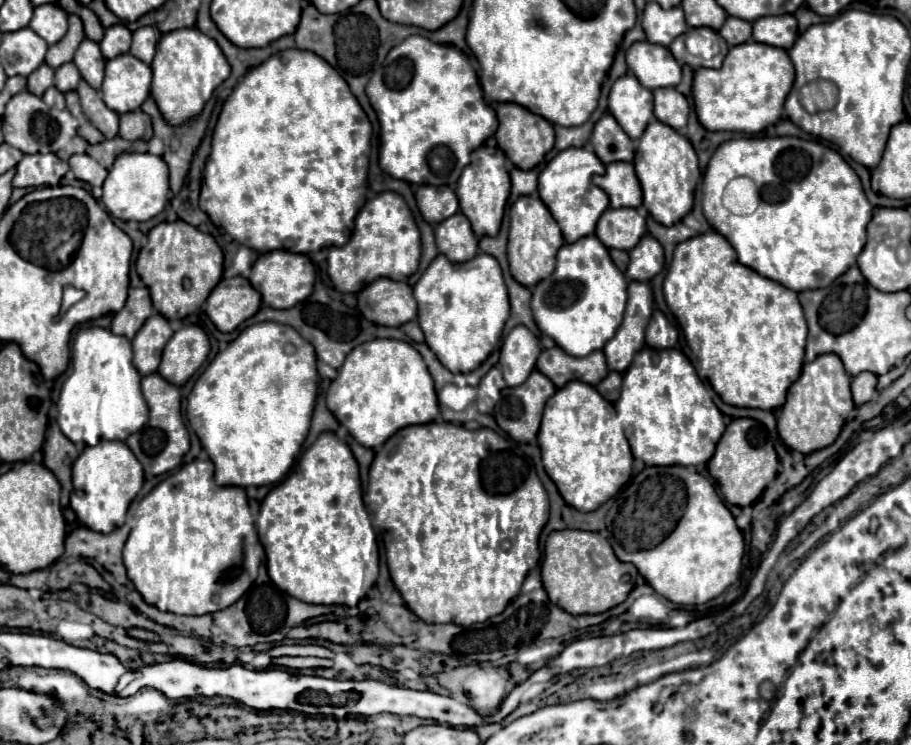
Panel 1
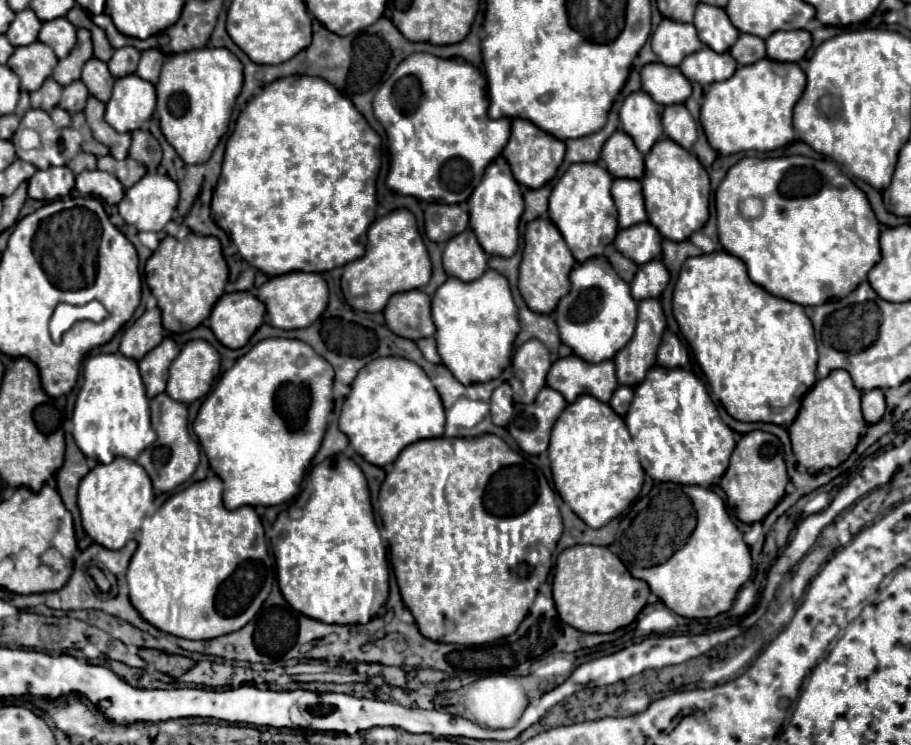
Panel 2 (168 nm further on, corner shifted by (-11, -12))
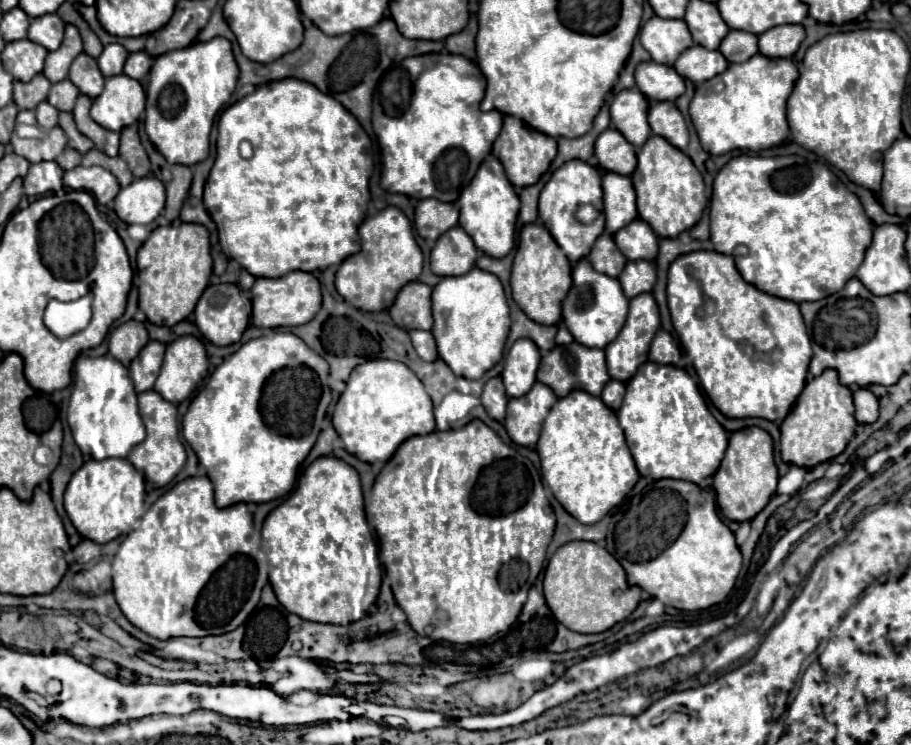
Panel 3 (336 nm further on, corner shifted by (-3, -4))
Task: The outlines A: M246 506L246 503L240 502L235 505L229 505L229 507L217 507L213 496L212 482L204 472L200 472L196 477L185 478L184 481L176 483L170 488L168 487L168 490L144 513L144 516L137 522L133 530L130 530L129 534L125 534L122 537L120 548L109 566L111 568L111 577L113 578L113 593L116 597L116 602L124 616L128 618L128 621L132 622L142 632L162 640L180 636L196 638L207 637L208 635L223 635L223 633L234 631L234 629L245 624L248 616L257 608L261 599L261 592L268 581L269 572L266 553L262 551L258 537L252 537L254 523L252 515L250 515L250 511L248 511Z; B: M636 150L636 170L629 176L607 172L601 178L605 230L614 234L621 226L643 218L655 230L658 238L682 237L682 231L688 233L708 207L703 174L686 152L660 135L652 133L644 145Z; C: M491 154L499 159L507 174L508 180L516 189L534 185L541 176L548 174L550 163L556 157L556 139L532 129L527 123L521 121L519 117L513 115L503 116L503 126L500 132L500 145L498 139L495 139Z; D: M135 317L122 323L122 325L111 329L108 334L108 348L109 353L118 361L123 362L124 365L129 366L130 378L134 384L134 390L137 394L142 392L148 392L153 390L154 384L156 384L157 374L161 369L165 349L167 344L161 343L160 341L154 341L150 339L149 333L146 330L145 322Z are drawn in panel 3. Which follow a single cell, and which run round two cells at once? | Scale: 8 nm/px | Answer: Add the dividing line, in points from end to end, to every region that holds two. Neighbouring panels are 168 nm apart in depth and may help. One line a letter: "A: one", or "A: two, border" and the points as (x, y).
A: one
B: two, border (629, 175), (636, 198), (636, 212), (639, 217)
C: one
D: two, border (150, 339), (138, 352), (129, 365)

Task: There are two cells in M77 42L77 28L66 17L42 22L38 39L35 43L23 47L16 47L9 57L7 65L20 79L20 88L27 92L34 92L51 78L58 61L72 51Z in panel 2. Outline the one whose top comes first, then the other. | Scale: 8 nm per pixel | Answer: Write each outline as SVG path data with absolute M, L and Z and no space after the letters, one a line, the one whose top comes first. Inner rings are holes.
M66 17L42 22L37 41L48 45L58 59L67 57L76 46L77 28Z
M40 41L16 47L7 65L20 79L20 88L34 92L51 78L59 59L48 45Z

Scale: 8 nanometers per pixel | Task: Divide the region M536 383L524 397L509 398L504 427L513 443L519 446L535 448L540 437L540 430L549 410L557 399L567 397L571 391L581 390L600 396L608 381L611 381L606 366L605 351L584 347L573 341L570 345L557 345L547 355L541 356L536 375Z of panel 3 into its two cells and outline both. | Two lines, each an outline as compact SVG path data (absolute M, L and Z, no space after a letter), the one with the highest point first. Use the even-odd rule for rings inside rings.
M573 341L570 345L557 345L547 355L541 356L536 380L544 385L559 398L567 397L571 391L581 390L591 393L592 396L600 396L608 381L611 381L606 366L605 351L584 347Z
M538 380L524 397L509 398L504 427L513 443L535 448L549 410L559 397Z

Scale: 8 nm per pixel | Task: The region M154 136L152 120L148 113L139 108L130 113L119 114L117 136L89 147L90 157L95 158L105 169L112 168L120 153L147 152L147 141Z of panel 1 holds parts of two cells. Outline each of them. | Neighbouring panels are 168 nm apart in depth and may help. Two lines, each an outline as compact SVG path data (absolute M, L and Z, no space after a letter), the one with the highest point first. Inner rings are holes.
M141 108L119 114L118 135L125 140L149 141L154 136L150 115L144 113Z
M117 134L117 136L111 139L106 139L99 144L90 146L89 154L90 157L95 158L101 166L105 166L105 169L108 170L112 168L114 159L116 159L120 153L145 153L148 151L147 145L148 143L145 140L125 140Z

